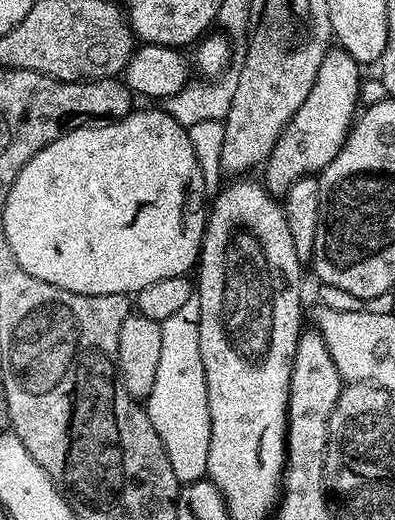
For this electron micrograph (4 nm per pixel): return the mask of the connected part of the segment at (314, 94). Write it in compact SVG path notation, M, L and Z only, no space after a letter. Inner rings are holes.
M332 48L325 54L310 88L310 96L306 96L298 112L294 112L294 116L280 133L276 147L268 155L268 161L263 167L262 182L269 194L287 194L298 179L319 175L330 164L330 160L338 156L354 125L356 106L360 102L360 70L356 61L342 49Z

